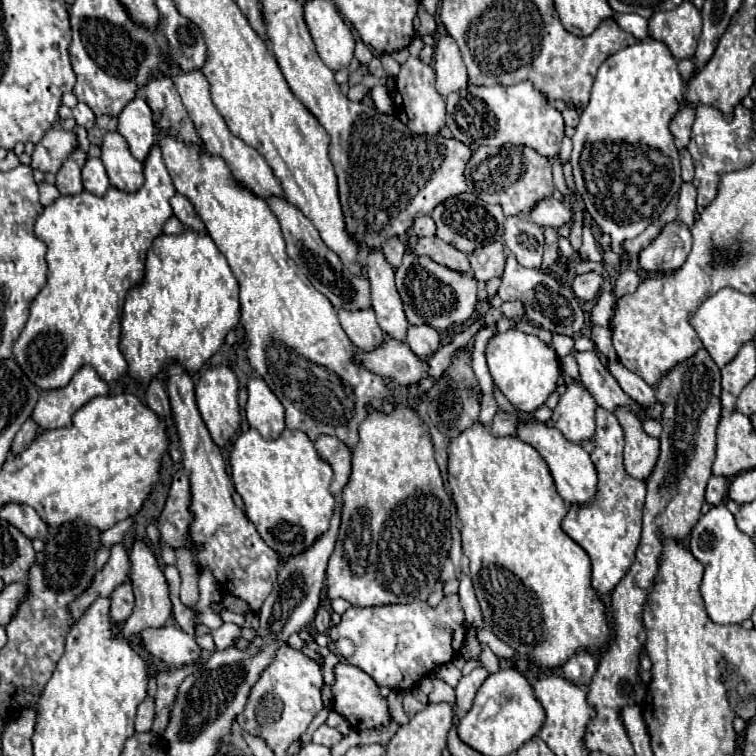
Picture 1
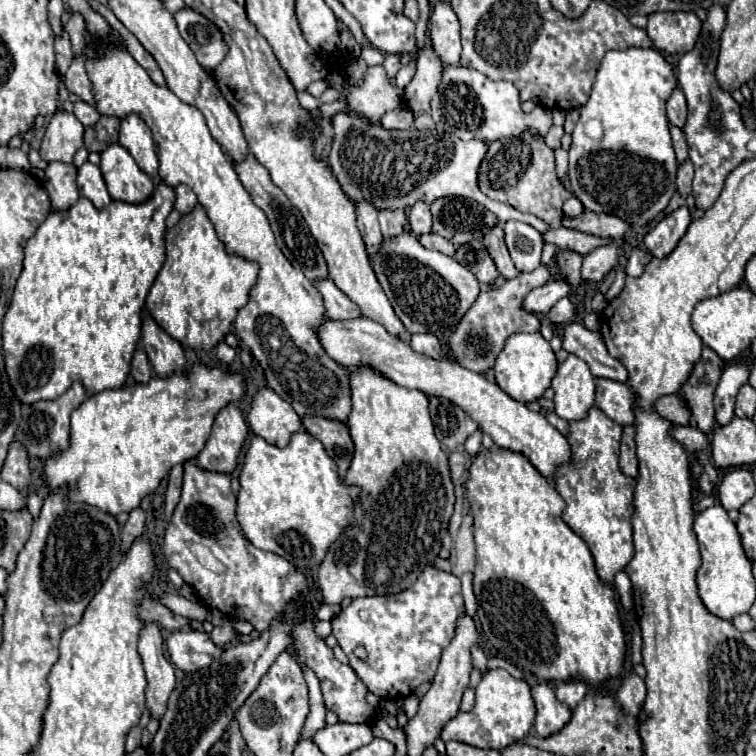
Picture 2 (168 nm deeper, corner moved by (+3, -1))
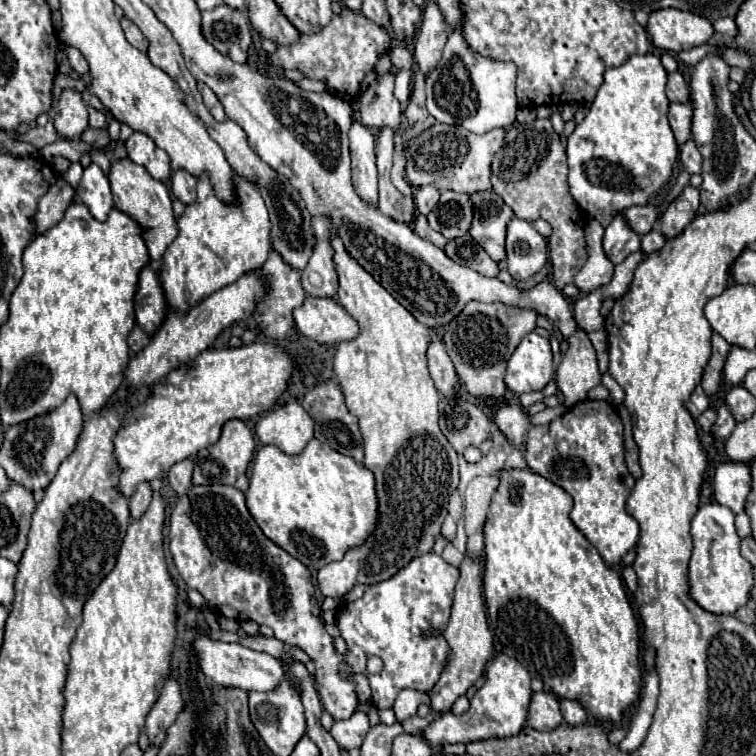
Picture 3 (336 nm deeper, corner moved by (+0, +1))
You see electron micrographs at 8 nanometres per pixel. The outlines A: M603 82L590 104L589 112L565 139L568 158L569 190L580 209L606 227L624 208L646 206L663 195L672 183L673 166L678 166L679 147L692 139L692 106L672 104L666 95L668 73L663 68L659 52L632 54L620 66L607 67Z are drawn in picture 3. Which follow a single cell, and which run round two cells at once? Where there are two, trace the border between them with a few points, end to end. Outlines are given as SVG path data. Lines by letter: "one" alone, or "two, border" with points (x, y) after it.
A: two, border (670, 103), (667, 120), (678, 147)

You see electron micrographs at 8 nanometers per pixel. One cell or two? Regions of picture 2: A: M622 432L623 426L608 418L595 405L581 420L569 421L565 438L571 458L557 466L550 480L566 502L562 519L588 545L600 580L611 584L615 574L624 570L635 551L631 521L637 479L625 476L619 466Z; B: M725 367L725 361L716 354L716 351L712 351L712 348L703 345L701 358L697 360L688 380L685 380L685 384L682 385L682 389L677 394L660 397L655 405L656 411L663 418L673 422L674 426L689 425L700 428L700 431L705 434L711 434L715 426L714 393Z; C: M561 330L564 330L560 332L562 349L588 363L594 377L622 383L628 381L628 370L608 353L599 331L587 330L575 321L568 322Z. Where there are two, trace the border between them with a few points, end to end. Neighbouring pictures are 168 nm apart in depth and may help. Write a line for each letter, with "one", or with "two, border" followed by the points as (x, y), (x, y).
A: one
B: two, border (679, 393), (691, 412), (689, 424)
C: one

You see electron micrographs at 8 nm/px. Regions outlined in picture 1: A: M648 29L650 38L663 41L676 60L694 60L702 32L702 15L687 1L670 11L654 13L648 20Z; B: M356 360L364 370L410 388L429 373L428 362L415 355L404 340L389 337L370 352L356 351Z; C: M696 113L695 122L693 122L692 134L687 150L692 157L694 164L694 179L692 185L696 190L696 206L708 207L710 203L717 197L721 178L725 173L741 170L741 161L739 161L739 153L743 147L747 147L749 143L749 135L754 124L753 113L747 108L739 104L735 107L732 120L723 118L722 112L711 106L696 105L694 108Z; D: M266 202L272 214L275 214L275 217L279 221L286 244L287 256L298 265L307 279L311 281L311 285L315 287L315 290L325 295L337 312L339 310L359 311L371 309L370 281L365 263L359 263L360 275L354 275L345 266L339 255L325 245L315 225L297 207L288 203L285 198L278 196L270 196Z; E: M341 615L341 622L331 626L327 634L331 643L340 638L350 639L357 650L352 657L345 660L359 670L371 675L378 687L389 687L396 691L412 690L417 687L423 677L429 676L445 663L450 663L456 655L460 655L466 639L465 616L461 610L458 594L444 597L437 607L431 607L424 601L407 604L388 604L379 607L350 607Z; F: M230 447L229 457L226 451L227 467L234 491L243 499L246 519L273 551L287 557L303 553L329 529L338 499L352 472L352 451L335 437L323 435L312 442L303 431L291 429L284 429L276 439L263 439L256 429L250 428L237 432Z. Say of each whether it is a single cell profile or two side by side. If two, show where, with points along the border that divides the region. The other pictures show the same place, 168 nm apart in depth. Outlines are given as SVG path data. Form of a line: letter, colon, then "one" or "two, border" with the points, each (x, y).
A: one
B: one
C: one
D: one
E: one
F: two, border (314, 442), (313, 445), (316, 453), (328, 464), (331, 470), (329, 492), (337, 500)

